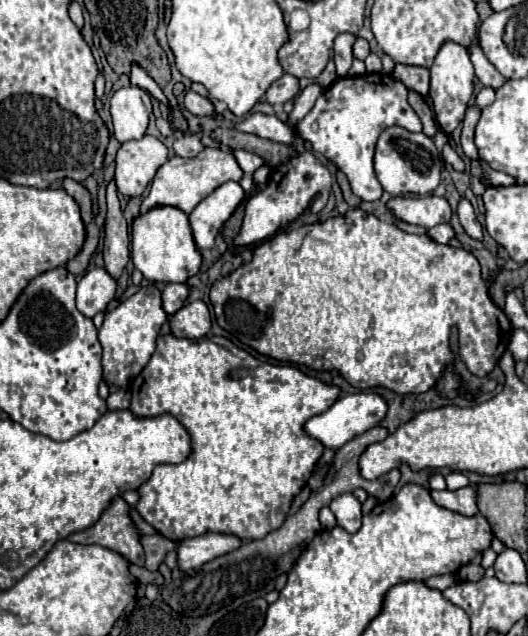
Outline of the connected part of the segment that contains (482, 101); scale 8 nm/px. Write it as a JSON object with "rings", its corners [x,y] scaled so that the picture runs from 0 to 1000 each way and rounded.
{"rings":[[[913,138],[905,148],[902,148],[902,157],[898,157],[898,164],[905,167],[905,170],[920,170],[920,167],[928,167],[932,160],[936,160],[936,142],[932,138]]]}

